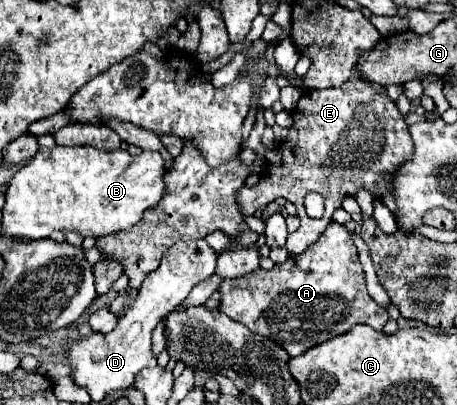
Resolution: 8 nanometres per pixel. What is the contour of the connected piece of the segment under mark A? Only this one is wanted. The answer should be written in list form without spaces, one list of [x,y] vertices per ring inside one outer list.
[[[330,222],[322,236],[300,256],[288,256],[284,264],[276,264],[272,270],[256,268],[246,276],[232,280],[226,278],[218,286],[218,292],[222,296],[218,306],[220,312],[248,326],[254,334],[268,336],[274,342],[282,344],[282,348],[286,348],[286,352],[292,358],[304,354],[308,348],[316,344],[330,340],[332,336],[348,332],[356,324],[368,324],[376,330],[382,330],[384,324],[388,322],[388,312],[380,304],[376,304],[366,290],[366,276],[358,260],[358,252],[350,238],[350,232],[346,230],[346,226],[340,226],[336,222]]]

